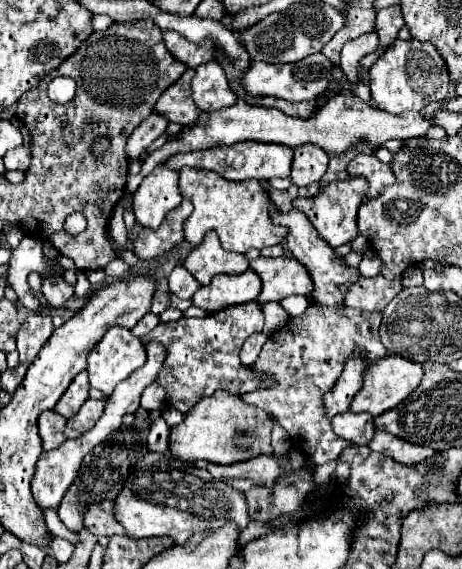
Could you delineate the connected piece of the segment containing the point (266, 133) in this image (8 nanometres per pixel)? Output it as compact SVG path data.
M341 91L339 95L335 95L323 109L319 109L319 113L315 113L309 119L291 117L291 115L285 115L283 111L279 111L279 109L247 105L247 101L237 99L237 103L227 107L227 109L219 109L215 113L201 113L201 117L195 125L181 129L181 133L179 133L181 139L179 141L165 143L161 149L153 151L149 157L146 157L139 173L135 175L128 174L126 189L134 193L141 181L161 161L165 161L167 155L175 155L175 153L181 153L181 151L185 153L185 151L191 151L191 149L207 149L207 147L217 145L217 143L235 145L235 143L241 143L241 141L263 141L263 143L281 143L281 145L289 145L289 147L315 143L321 149L325 149L329 153L329 157L335 157L339 153L355 149L359 143L371 145L371 149L377 151L389 139L405 141L409 137L421 137L421 135L427 133L429 127L431 127L431 121L423 119L419 115L419 111L407 111L407 113L401 113L401 115L391 115L387 111L381 111L381 109L375 109L375 107L363 103L351 91Z

